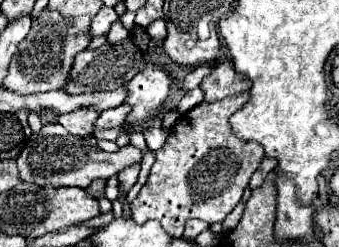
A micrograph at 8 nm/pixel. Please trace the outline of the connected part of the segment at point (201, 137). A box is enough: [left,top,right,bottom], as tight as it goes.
[130,93,264,225]

